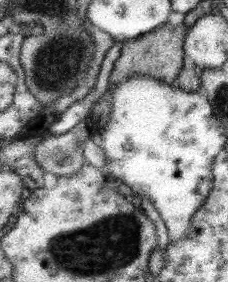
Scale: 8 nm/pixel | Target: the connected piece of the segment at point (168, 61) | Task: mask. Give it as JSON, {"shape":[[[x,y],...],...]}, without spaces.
{"shape":[[[165,22],[153,31],[122,42],[121,51],[108,78],[108,92],[112,91],[112,87],[116,83],[126,81],[131,76],[149,76],[150,79],[171,84],[172,87],[177,88],[179,70],[183,68],[184,51],[182,44],[186,32],[187,27],[183,23],[173,26],[169,22]]]}

